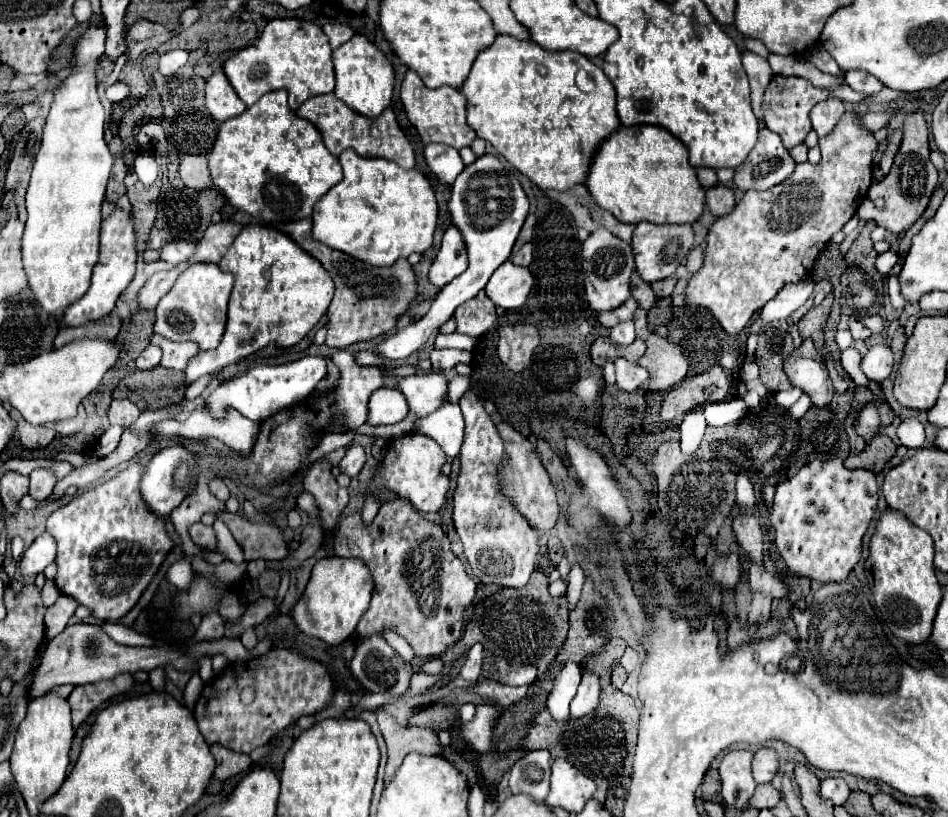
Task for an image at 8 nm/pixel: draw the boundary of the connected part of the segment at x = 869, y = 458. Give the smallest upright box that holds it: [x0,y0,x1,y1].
[844,434,896,474]

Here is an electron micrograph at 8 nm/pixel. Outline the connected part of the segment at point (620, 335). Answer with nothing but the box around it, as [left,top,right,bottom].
[610,320,636,346]

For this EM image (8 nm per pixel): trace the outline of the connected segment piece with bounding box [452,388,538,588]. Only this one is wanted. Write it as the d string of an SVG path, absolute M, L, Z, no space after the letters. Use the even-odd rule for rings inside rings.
M474 388L460 398L466 436L460 448L460 474L452 498L454 526L476 580L504 588L522 588L538 562L538 536L526 518L500 494L498 468L504 458L504 444L482 400L482 394Z

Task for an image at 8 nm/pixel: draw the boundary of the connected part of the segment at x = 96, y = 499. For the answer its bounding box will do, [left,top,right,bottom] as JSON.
[46,464,174,620]

